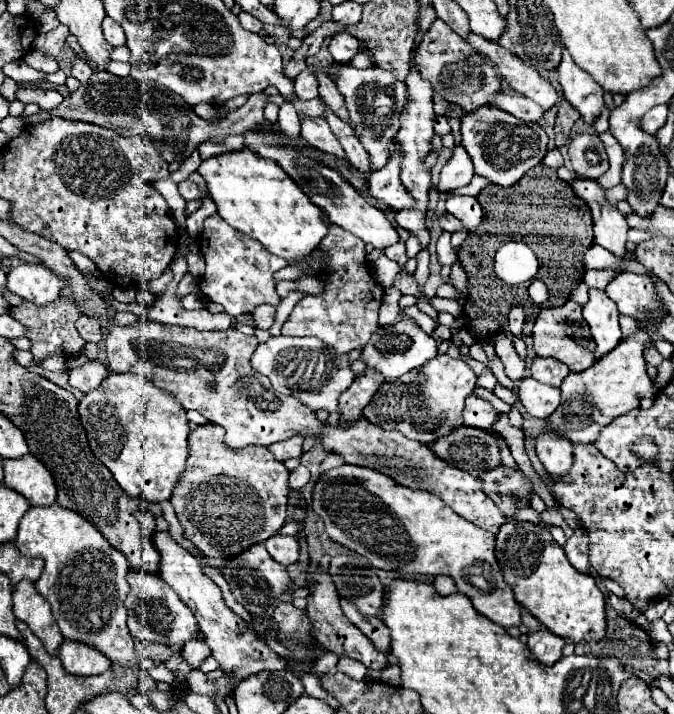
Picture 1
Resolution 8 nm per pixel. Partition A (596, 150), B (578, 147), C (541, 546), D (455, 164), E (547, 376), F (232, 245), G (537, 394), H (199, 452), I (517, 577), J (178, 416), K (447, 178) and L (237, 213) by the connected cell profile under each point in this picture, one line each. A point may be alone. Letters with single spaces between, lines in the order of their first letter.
A B
C I
D K
E
F
G
H
J
L

